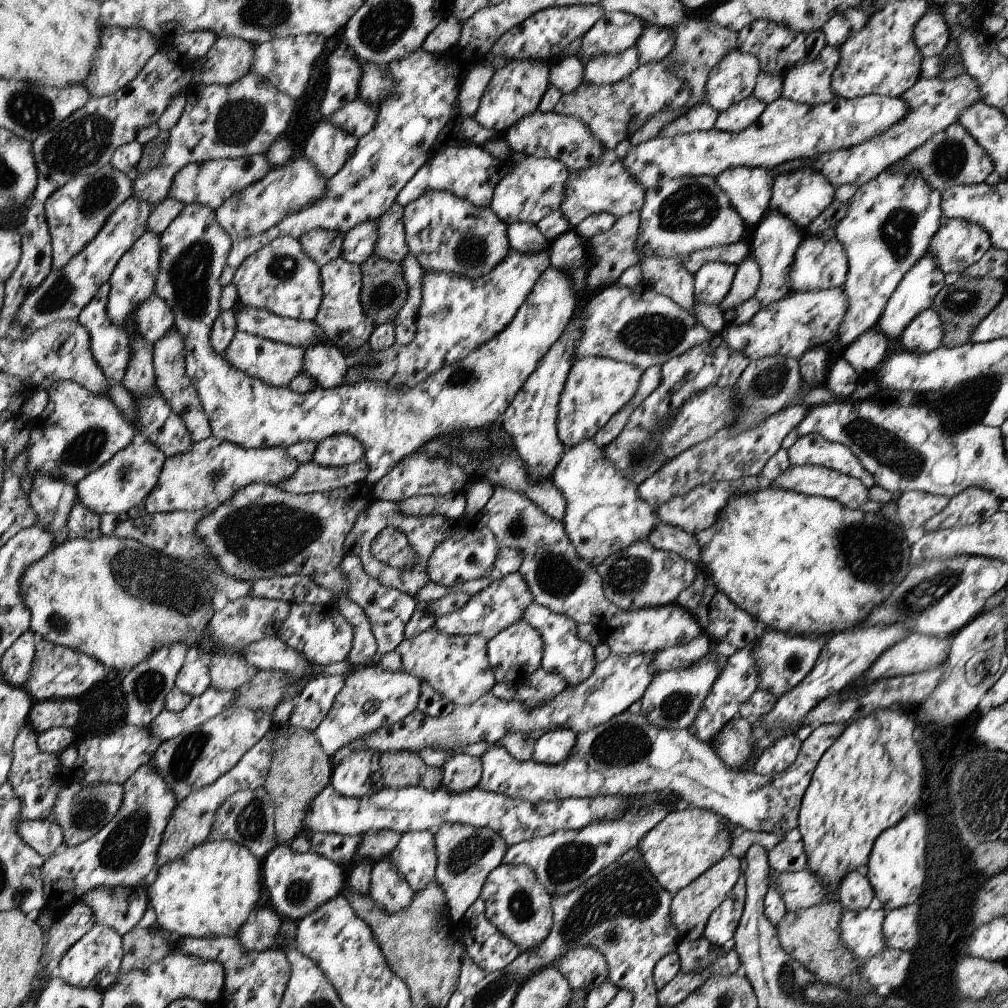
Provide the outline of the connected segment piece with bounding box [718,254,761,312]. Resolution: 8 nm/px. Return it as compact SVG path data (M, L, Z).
M752 254L746 257L739 265L731 286L731 291L718 305L722 312L736 308L755 296L759 282L761 281L761 270L759 264Z

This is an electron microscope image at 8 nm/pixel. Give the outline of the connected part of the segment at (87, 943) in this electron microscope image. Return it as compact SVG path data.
M96 923L60 959L55 975L63 978L69 985L94 987L103 992L120 975L122 960L123 937L112 927Z

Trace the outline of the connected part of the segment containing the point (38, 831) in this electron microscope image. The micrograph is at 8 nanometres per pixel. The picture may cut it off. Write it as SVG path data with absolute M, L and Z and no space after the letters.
M20 818L18 834L45 859L63 847L63 828L54 820Z

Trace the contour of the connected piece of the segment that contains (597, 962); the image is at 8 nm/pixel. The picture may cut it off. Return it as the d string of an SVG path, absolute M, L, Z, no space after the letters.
M578 947L567 952L556 968L568 979L574 991L589 993L609 978L605 956L594 947Z

